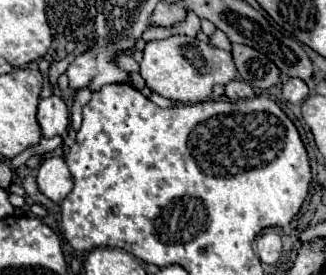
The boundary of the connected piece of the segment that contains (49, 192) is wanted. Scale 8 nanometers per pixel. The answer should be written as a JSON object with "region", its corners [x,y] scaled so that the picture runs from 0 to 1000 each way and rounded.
{"region":[[[160,564],[123,593],[110,658],[117,658],[117,687],[166,738],[184,738],[227,673],[196,571],[178,564]]]}

